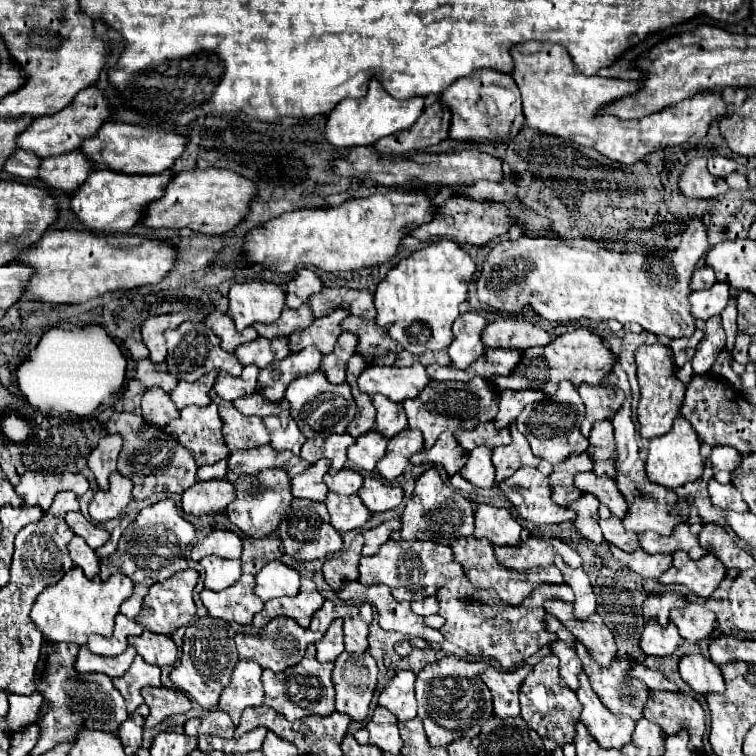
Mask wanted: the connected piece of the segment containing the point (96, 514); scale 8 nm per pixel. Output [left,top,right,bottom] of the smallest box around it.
[89,472,133,522]

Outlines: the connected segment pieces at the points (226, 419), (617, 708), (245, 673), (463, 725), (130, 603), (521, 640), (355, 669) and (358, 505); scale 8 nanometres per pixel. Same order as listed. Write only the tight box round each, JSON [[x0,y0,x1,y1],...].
[[211,394,269,452],[575,642,649,722],[217,662,263,726],[417,656,493,746],[99,500,195,620],[435,576,575,668],[333,652,377,720],[325,492,371,534]]

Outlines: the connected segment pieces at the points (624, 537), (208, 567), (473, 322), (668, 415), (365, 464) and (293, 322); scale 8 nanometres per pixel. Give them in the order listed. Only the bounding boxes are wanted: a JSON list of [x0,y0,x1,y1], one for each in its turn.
[[605,520,639,552],[199,556,241,590],[447,312,489,370],[635,344,685,438],[349,430,387,472],[255,304,315,338]]

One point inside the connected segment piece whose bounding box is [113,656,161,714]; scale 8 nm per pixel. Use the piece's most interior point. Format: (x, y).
(141, 674)

